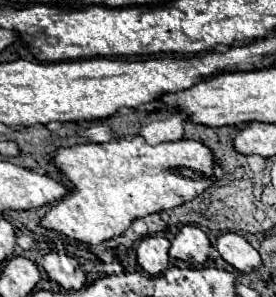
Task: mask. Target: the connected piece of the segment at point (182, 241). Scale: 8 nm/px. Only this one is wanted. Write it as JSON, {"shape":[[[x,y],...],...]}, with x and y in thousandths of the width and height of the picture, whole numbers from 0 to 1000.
{"shape":[[[667,758],[630,798],[616,832],[616,865],[659,872],[688,892],[732,892],[754,872],[761,811],[732,771],[710,758]]]}

